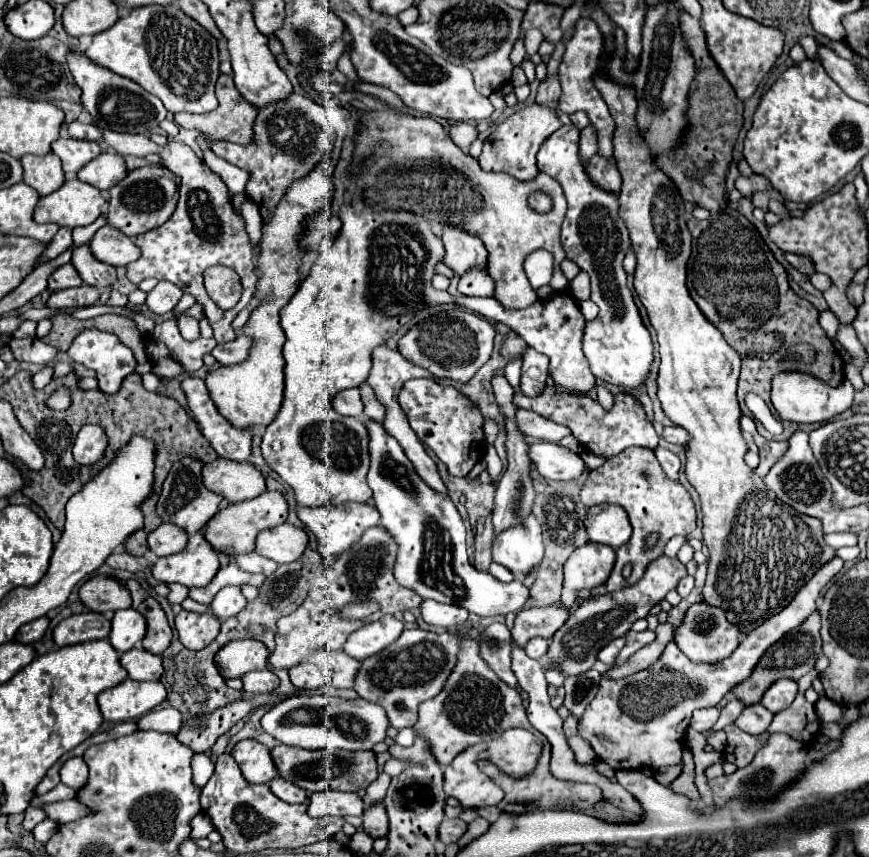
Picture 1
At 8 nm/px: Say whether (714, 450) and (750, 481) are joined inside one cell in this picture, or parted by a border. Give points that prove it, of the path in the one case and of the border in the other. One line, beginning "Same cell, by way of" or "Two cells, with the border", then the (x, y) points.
Same cell, by way of (729, 469)

